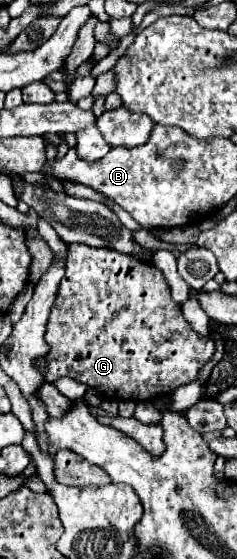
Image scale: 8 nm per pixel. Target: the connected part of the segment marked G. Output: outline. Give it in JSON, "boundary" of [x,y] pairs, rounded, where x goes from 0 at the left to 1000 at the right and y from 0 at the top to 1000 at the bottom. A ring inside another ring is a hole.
{"boundary":[[[300,435],[283,449],[274,496],[257,499],[190,596],[190,610],[215,621],[190,646],[190,678],[224,685],[232,678],[283,671],[460,714],[629,717],[688,710],[755,689],[814,682],[840,671],[840,660],[890,642],[907,628],[899,606],[840,603],[882,599],[873,581],[882,567],[831,538],[781,538],[755,549],[722,535],[722,517],[654,474],[595,470],[578,460],[485,445]]]}

